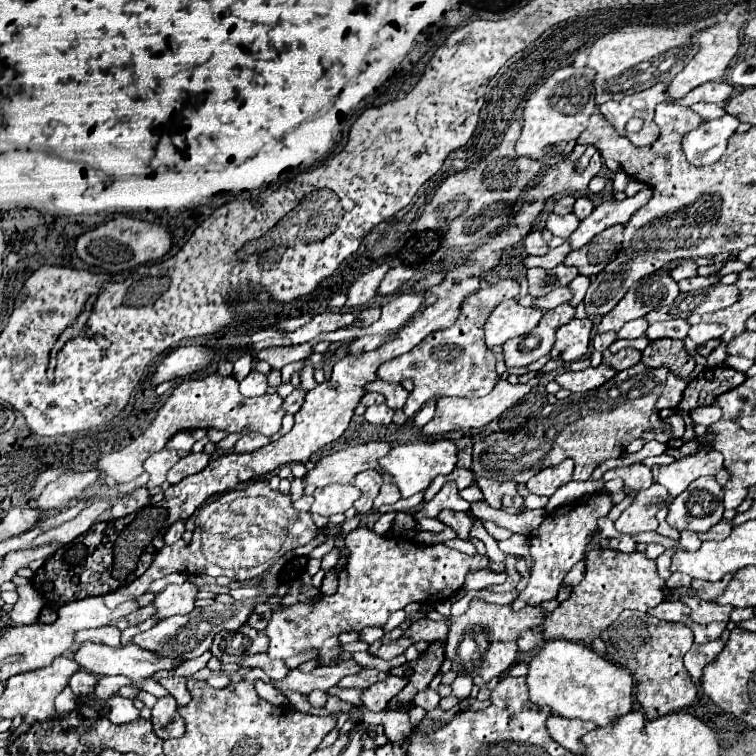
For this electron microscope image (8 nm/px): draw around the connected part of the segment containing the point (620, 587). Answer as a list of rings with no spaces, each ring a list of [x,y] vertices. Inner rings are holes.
[[[599,548],[589,552],[585,562],[587,562],[585,578],[573,588],[571,596],[547,616],[541,628],[531,628],[527,632],[527,638],[525,632],[521,632],[517,642],[521,652],[531,652],[539,648],[545,640],[553,638],[573,640],[591,646],[591,642],[599,638],[601,632],[607,630],[623,610],[647,612],[649,608],[655,608],[665,600],[665,588],[663,588],[665,580],[659,578],[655,562],[641,552],[625,554],[611,548]]]

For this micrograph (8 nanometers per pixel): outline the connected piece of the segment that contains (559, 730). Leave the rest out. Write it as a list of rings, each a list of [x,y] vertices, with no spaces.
[[[549,716],[547,720],[547,732],[549,736],[561,744],[563,748],[567,748],[569,752],[573,754],[581,754],[583,750],[583,744],[579,742],[581,736],[585,736],[587,732],[595,730],[597,726],[593,722],[583,722],[583,720],[569,720],[569,718],[563,718],[563,716]]]

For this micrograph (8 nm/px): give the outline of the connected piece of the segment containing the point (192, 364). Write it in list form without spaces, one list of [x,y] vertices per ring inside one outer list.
[[[179,346],[173,352],[169,352],[157,366],[155,374],[151,376],[151,386],[159,386],[167,380],[177,380],[197,370],[203,370],[215,356],[215,352],[211,354],[199,346]]]

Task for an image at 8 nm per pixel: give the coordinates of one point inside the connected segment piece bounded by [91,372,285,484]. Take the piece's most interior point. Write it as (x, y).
(215, 402)

